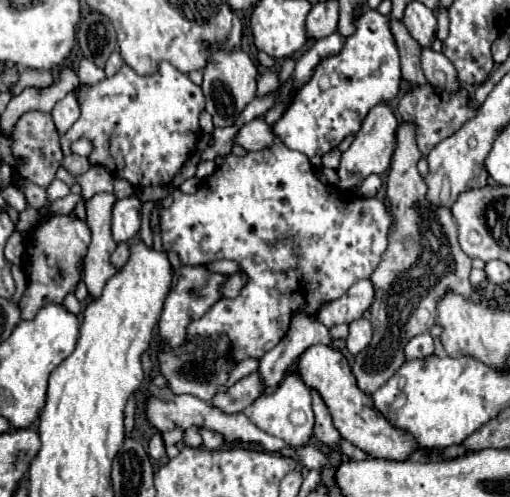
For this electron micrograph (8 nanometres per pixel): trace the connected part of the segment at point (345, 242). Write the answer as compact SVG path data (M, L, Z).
M274 135L274 145L268 147L268 149L262 149L262 151L248 151L246 155L232 155L228 153L224 157L224 163L216 169L216 173L204 181L200 181L198 185L198 191L196 193L182 193L180 189L174 189L172 191L172 205L170 207L162 207L160 201L154 203L154 207L158 209L158 215L160 215L160 235L162 235L162 247L164 251L176 251L180 255L180 261L184 265L198 265L198 263L206 263L206 261L220 261L220 259L232 259L236 261L242 271L248 275L248 283L246 287L242 289L242 293L236 297L236 299L222 299L220 303L216 303L202 319L196 319L194 323L190 323L188 327L188 337L194 337L194 335L200 335L200 337L212 337L212 339L218 339L222 337L224 333L232 339L232 355L236 361L242 361L246 357L262 357L266 351L270 351L288 331L288 321L290 321L290 313L294 313L294 309L304 309L306 313L310 315L316 315L318 309L328 303L328 301L334 301L338 297L342 297L356 281L360 279L368 279L372 275L372 271L378 267L380 263L380 257L382 253L386 251L388 247L388 229L392 225L392 217L390 217L390 211L384 207L384 203L376 197L372 199L366 199L356 193L348 193L348 191L342 191L334 185L328 185L328 183L322 183L316 173L314 173L314 167L310 163L310 159L300 153L300 151L292 151L288 149L276 135Z

